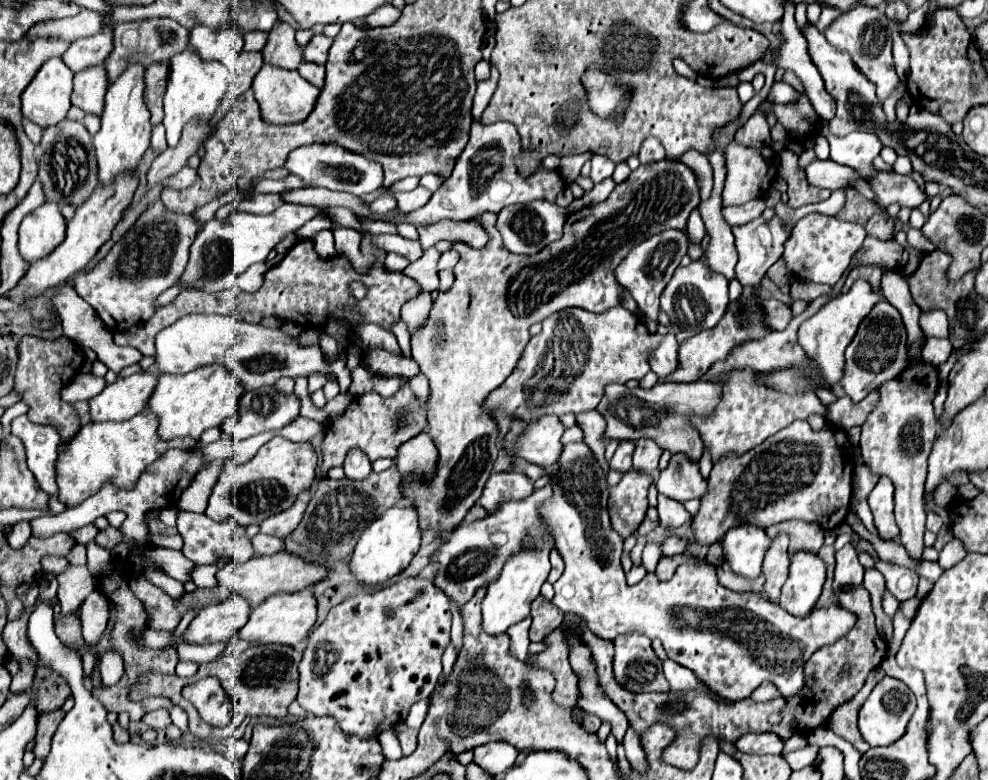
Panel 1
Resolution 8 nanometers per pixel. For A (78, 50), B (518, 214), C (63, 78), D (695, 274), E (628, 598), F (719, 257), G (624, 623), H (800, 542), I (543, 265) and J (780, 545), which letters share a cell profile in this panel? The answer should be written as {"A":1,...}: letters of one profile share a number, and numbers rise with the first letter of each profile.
{"A":1,"B":2,"C":3,"D":4,"E":5,"F":6,"G":5,"H":7,"I":8,"J":9}

